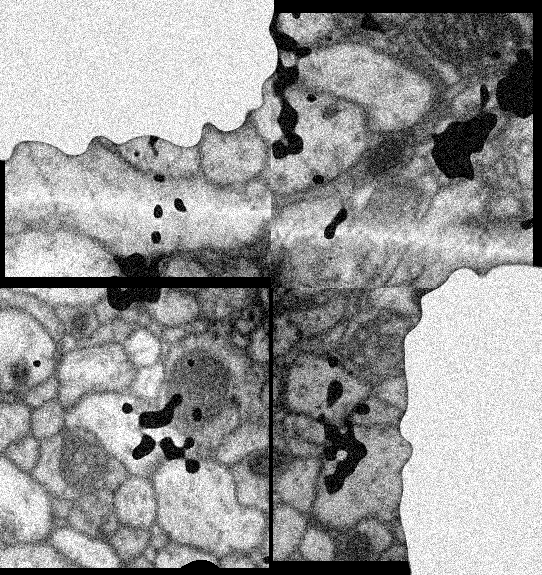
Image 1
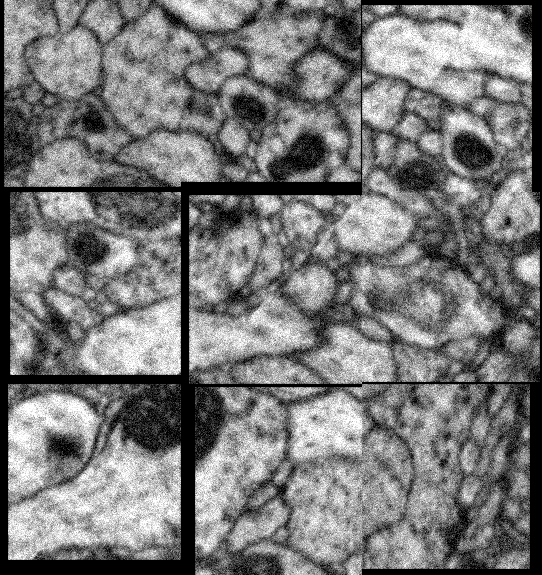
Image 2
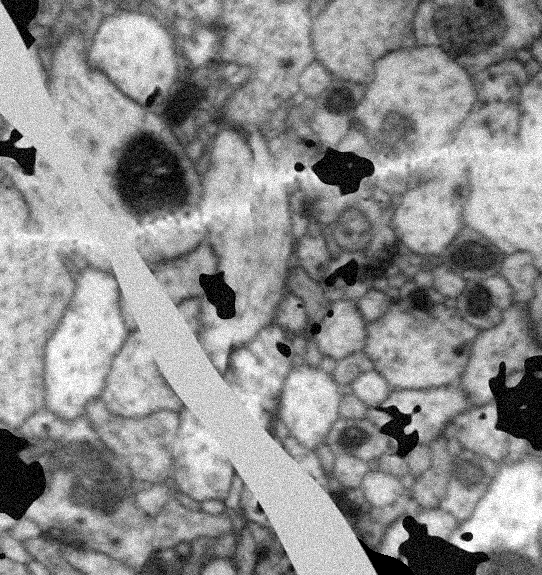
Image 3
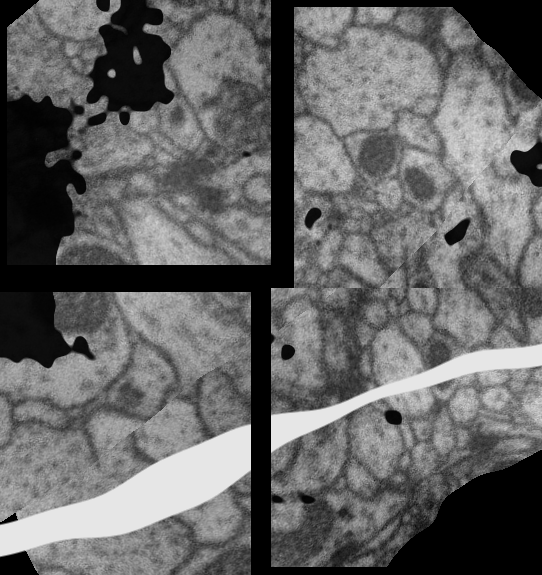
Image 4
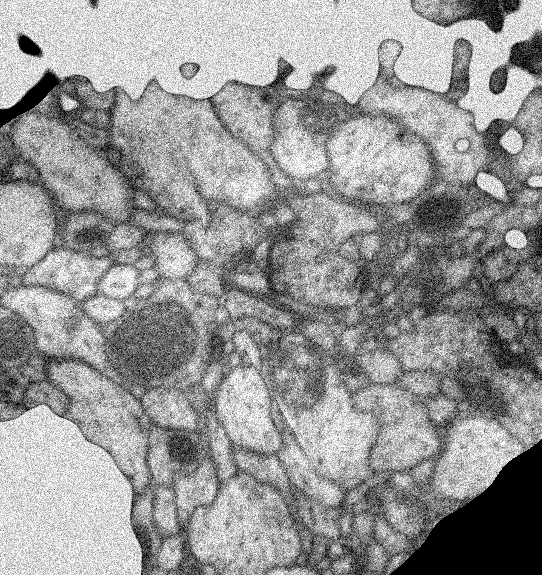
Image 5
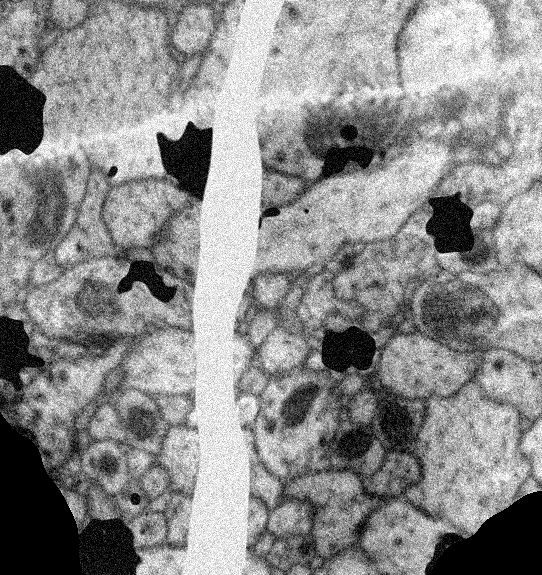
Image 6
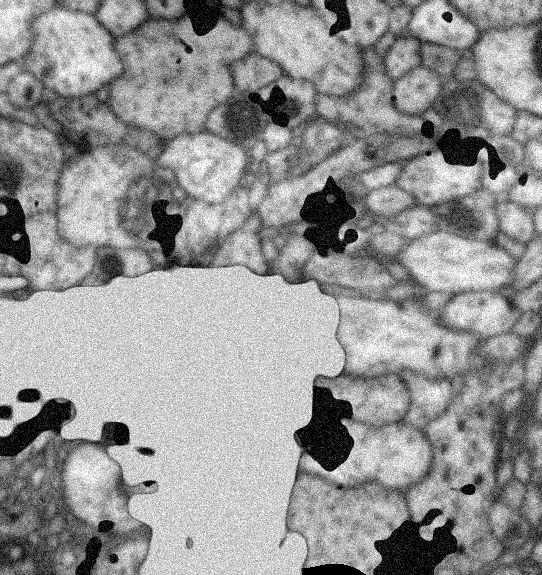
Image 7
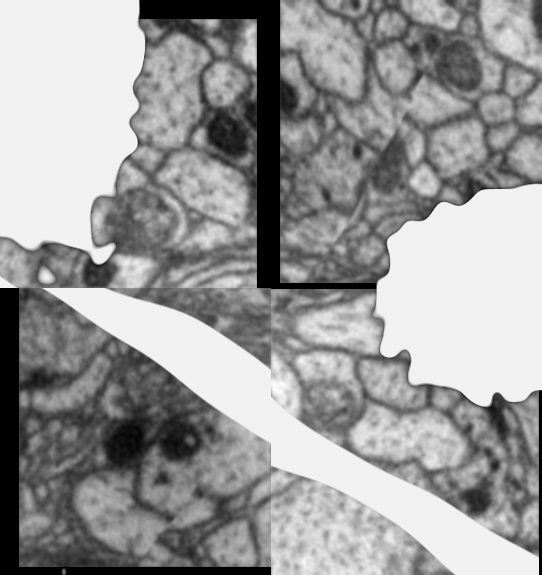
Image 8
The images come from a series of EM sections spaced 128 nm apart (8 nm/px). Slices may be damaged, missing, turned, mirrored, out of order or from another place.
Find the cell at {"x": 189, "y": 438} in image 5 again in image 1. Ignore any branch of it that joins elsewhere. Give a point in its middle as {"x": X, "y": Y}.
{"x": 255, "y": 474}

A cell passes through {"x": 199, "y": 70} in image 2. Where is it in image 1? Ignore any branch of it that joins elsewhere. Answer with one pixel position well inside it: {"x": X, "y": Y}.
{"x": 295, "y": 485}

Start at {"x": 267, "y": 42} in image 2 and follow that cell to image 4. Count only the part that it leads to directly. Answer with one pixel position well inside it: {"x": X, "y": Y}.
{"x": 506, "y": 209}

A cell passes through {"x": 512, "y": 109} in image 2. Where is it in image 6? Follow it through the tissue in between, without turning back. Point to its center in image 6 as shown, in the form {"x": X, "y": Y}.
{"x": 117, "y": 510}

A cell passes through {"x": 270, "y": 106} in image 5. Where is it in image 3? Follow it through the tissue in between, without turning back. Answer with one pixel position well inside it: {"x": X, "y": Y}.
{"x": 134, "y": 388}

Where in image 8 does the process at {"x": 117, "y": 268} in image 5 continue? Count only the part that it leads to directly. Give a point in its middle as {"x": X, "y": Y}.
{"x": 425, "y": 180}

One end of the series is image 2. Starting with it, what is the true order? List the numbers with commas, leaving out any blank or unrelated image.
2, 6, 3, 4, 7, 8, 1, 5

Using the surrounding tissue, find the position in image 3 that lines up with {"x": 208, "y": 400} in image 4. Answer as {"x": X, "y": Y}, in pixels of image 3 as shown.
{"x": 130, "y": 352}

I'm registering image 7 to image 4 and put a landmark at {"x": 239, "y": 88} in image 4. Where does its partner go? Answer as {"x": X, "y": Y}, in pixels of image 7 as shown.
{"x": 126, "y": 188}

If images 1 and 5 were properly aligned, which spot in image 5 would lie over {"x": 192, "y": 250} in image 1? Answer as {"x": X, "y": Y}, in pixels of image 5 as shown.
{"x": 210, "y": 199}

